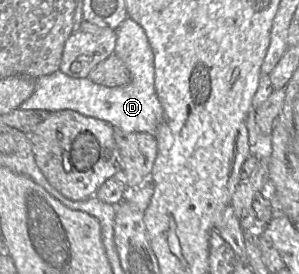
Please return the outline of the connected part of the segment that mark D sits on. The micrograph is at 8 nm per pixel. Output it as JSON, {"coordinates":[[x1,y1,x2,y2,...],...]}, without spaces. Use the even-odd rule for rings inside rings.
{"coordinates":[[127,18,116,30,114,55,118,56,131,74,131,81,122,87,106,87,94,83,88,77,72,78,60,70,36,79,32,95,20,110,45,110,49,113,73,110,84,116,107,122,113,128,125,132,146,132,156,135,163,120,163,108,154,88,154,55,143,28]]}

